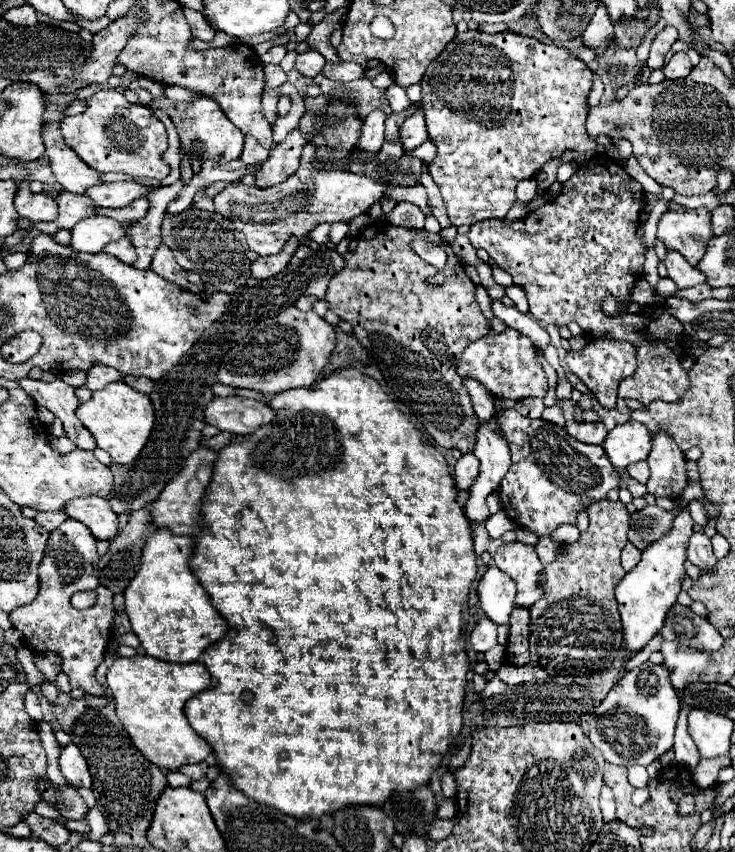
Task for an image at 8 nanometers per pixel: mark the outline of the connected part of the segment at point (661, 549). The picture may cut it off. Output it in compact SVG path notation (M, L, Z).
M682 509L674 521L674 527L668 535L654 541L648 549L642 551L642 557L638 565L624 575L624 579L616 587L616 601L622 617L622 633L624 633L624 657L630 659L638 651L642 651L654 635L658 635L660 627L664 625L664 617L670 611L670 607L676 603L676 597L680 593L686 561L686 547L688 539L692 535L692 517L688 509Z

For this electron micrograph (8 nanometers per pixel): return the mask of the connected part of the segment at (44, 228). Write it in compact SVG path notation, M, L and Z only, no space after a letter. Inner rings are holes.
M62 191L58 199L58 209L60 215L56 221L35 223L35 229L42 233L56 233L56 229L72 229L80 219L98 215L98 209L94 201L90 201L90 197L74 195L68 191Z

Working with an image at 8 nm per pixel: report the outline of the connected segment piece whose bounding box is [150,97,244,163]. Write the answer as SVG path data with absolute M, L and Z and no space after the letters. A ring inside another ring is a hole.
M166 97L160 99L152 99L150 103L152 109L162 109L168 113L168 117L172 119L178 135L180 135L180 147L182 151L188 155L190 161L198 161L198 155L202 159L212 159L218 163L228 163L232 159L238 159L242 153L242 143L244 143L244 135L242 131L224 115L224 111L220 109L220 105L210 99L210 97L198 97L194 101L172 101Z

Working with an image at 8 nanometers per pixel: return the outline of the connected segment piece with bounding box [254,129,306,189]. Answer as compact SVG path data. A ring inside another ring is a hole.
M294 129L286 135L282 143L276 145L276 149L270 151L270 157L262 163L260 171L256 173L256 187L272 187L282 181L286 181L300 165L300 153L304 145L304 137L300 137L300 131Z

